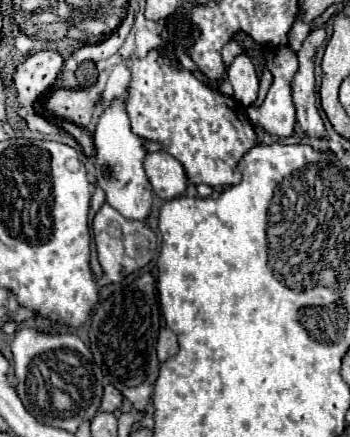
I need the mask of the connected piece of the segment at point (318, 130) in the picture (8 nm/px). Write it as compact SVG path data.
M324 27L312 31L306 37L302 49L298 51L300 67L292 81L292 101L296 107L296 121L306 137L318 137L318 139L326 137L326 129L324 129L322 117L318 115L318 109L316 109L314 55L316 55L316 49L320 47L320 43L324 41L324 37L326 37Z

